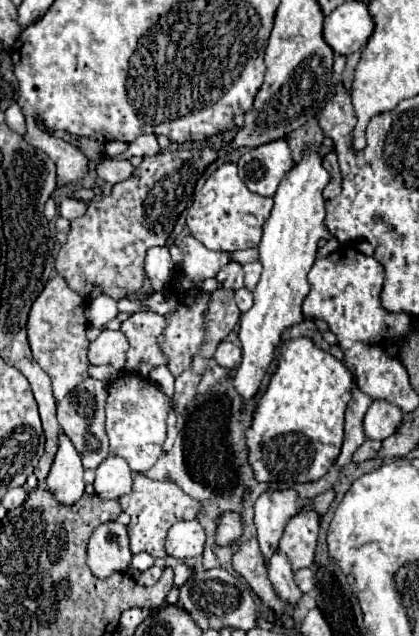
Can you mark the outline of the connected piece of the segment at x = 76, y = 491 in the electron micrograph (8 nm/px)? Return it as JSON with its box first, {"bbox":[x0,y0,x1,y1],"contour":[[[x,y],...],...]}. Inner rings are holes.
{"bbox":[46,432,84,504],"contour":[[[60,432],[58,452],[46,478],[50,492],[62,504],[74,504],[84,494],[84,466],[72,440]]]}

